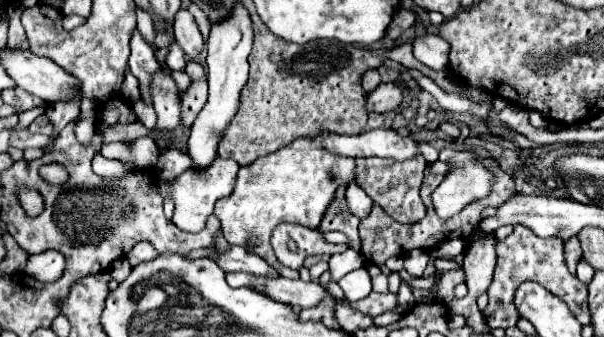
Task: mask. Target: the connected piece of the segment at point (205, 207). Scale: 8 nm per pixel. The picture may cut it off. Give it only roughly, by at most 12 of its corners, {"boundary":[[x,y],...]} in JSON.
{"boundary":[[216,156],[154,190],[176,202],[176,226],[198,232],[234,190],[240,164]]}

